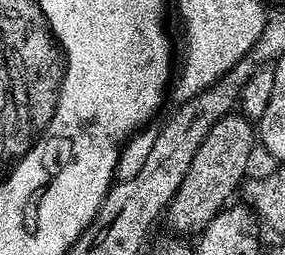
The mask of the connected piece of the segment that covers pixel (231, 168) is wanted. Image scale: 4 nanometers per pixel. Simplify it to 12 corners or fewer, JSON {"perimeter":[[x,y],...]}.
{"perimeter":[[220,118],[168,204],[200,235],[246,181],[255,126]]}

